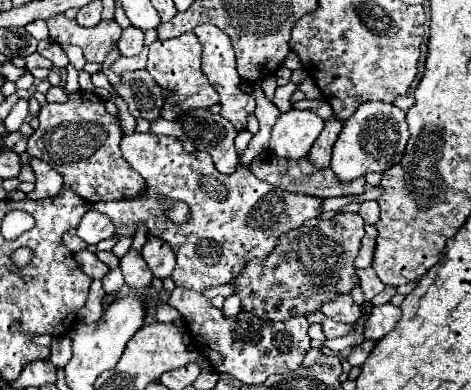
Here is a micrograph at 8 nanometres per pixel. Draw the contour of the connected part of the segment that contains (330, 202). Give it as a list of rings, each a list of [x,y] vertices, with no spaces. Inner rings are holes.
[[[364,193],[362,195],[356,195],[356,197],[334,197],[334,199],[324,199],[322,203],[322,211],[340,211],[344,205],[348,203],[362,203],[366,201]]]

